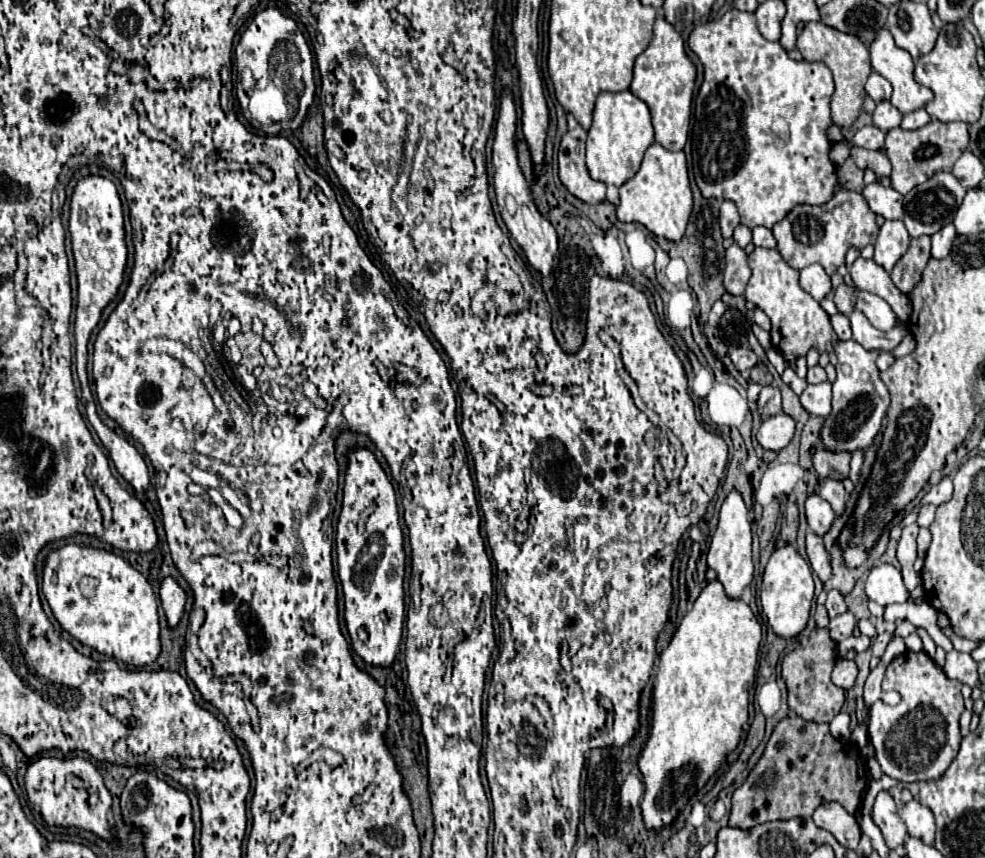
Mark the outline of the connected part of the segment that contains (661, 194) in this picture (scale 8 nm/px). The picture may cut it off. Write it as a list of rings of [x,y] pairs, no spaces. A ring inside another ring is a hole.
[[[652,143],[646,149],[642,165],[634,177],[620,185],[618,219],[624,223],[642,223],[658,237],[678,241],[684,235],[690,211],[692,211],[692,189],[688,179],[688,163],[684,151],[666,151],[660,143]]]

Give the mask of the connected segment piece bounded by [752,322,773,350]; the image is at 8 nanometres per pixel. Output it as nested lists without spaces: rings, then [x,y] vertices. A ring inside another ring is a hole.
[[[754,322],[752,323],[752,331],[758,339],[759,343],[765,350],[773,348],[770,333],[761,329]]]

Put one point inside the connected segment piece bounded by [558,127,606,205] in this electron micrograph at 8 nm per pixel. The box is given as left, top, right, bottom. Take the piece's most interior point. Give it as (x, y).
(573, 172)

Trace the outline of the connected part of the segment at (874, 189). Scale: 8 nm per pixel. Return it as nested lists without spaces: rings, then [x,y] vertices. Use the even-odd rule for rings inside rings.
[[[870,183],[870,185],[864,185],[862,195],[876,215],[882,215],[886,219],[902,219],[904,217],[902,195],[898,191],[894,191],[892,187],[888,189],[884,185]]]

